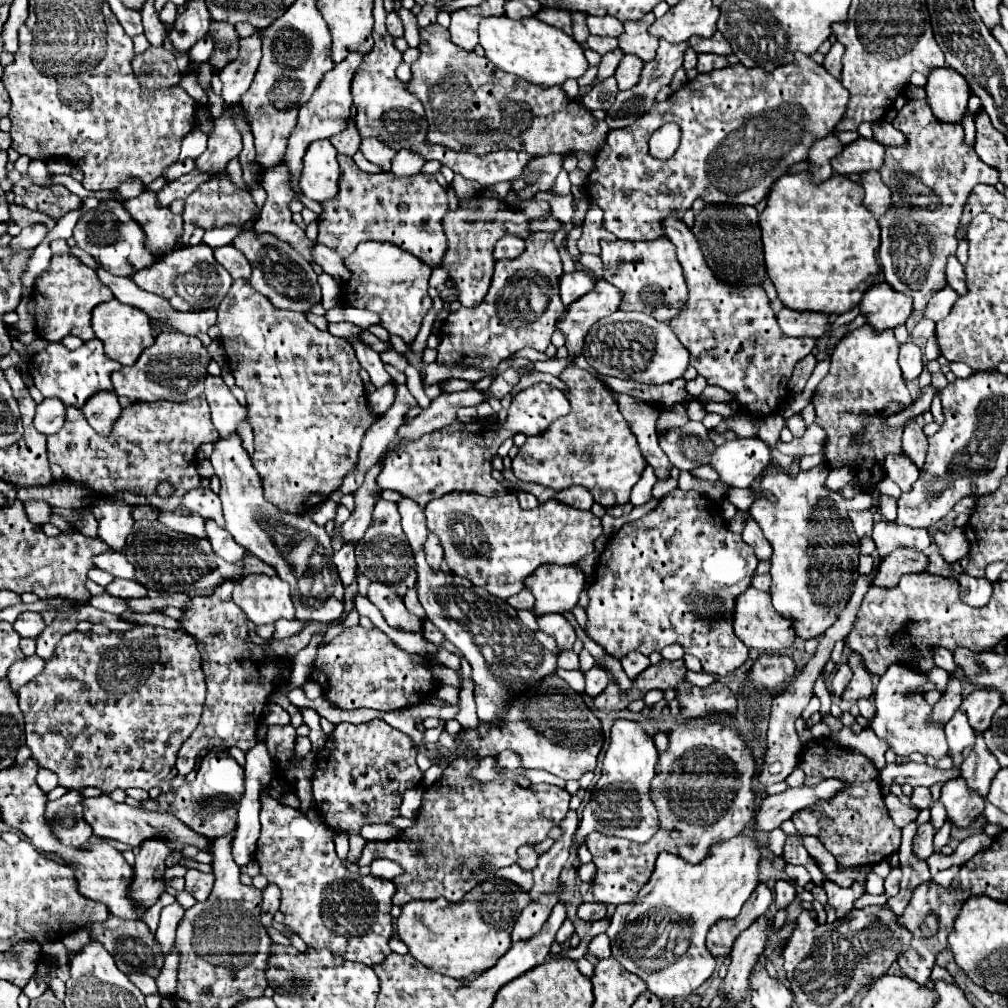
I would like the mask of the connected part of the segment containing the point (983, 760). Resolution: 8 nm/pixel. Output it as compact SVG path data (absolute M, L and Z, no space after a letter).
M976 733L976 745L960 767L960 773L966 779L968 787L978 791L980 795L986 795L990 789L990 781L998 773L998 769L998 761L994 759L994 755L990 755L990 751L986 751L984 735Z

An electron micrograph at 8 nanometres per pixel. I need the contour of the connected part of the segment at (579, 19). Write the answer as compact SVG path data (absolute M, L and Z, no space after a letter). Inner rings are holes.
M572 13L572 37L580 43L580 45L586 45L586 39L588 39L590 31L586 27L586 15L582 13Z

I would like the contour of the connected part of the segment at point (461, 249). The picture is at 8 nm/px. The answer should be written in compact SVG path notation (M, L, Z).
M452 209L446 213L442 225L448 237L448 249L446 255L442 257L442 263L438 263L438 267L448 269L454 289L458 291L458 301L464 307L476 307L490 287L494 271L492 251L496 241L506 235L518 235L520 239L528 239L532 233L530 221L464 221L458 217L458 211Z

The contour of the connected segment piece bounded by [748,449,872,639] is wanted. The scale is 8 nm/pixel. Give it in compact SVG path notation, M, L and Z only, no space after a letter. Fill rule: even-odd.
M776 449L770 453L772 461L764 475L750 487L756 501L748 513L760 525L764 537L774 549L770 559L770 595L774 609L794 619L798 637L812 639L820 637L838 619L852 595L858 577L860 539L848 513L872 507L872 497L860 493L854 499L844 499L838 491L826 487L826 477L830 473L828 467L822 465L790 475L786 473L792 467L790 457ZM766 493L772 493L776 503L770 503Z

